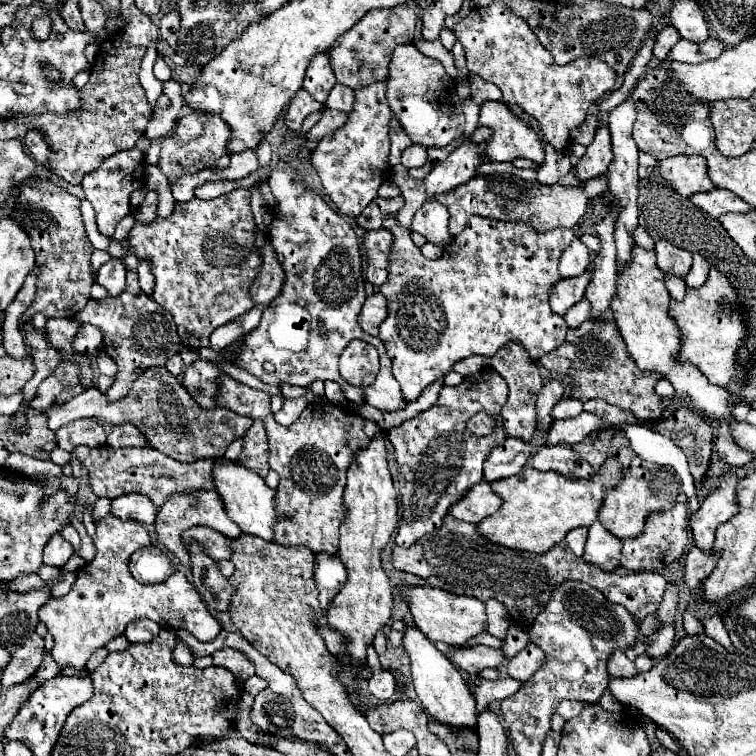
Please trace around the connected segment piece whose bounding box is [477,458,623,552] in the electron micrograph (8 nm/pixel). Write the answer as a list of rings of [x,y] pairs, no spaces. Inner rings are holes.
[[[615,458],[607,460],[599,472],[595,472],[595,480],[569,480],[559,478],[555,472],[539,472],[535,468],[525,468],[521,474],[511,478],[501,478],[491,482],[493,492],[503,500],[503,506],[477,524],[477,532],[493,544],[525,550],[525,552],[549,552],[557,546],[565,534],[579,526],[591,526],[597,520],[601,510],[601,496],[605,490],[615,486],[617,478],[623,476],[623,468]]]

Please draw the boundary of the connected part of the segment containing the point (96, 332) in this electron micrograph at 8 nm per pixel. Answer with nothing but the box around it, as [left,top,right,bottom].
[75,324,101,354]

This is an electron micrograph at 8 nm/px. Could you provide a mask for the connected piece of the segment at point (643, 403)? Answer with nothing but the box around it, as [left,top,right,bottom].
[539,320,665,420]

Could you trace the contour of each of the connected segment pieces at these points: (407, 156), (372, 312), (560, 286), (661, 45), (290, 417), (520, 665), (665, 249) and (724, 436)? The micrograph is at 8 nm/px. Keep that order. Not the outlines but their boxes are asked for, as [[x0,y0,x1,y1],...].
[[403,146,427,169],[359,292,387,336],[549,272,591,316],[655,26,681,60],[275,398,307,426],[507,644,545,682],[655,240,691,278],[715,420,753,466]]

